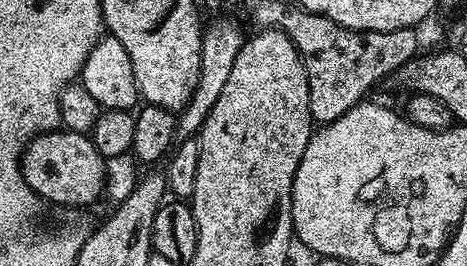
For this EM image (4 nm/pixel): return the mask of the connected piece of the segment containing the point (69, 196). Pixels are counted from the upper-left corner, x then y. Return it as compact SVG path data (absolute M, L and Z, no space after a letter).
M44 134L36 136L21 157L23 180L39 193L40 201L83 208L105 192L105 158L95 150L87 134Z

